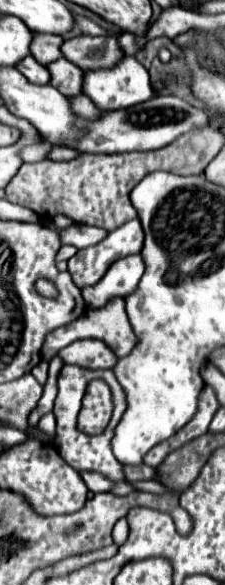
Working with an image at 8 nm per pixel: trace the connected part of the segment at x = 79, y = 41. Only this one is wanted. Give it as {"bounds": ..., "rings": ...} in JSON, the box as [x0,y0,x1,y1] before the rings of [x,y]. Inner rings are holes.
{"bounds":[61,35,125,71],"rings":[[[79,35],[79,37],[65,39],[61,51],[65,59],[79,65],[83,71],[109,69],[115,67],[115,63],[119,63],[125,57],[117,37]]]}

